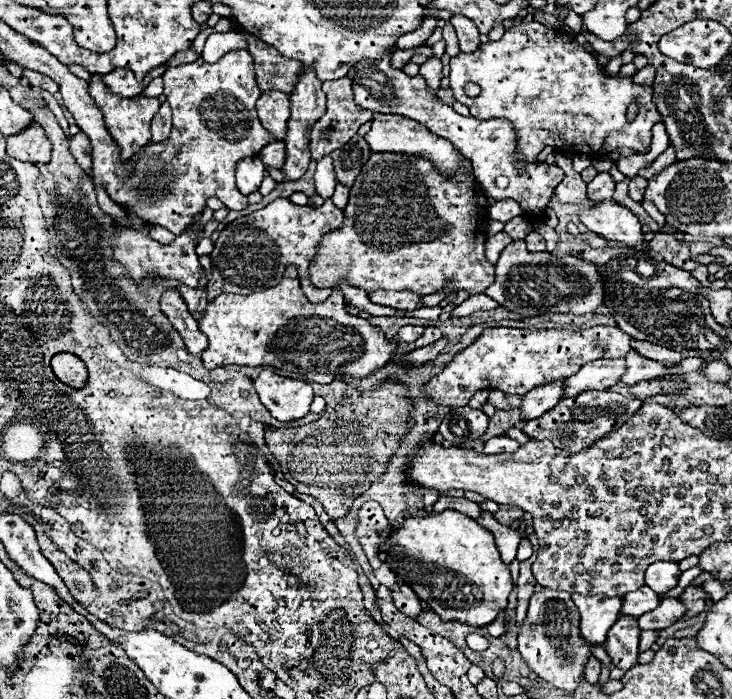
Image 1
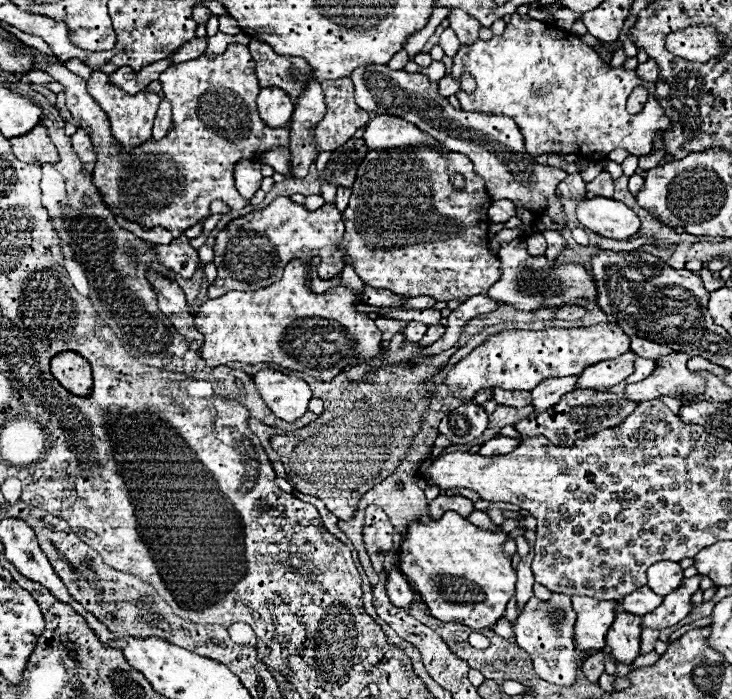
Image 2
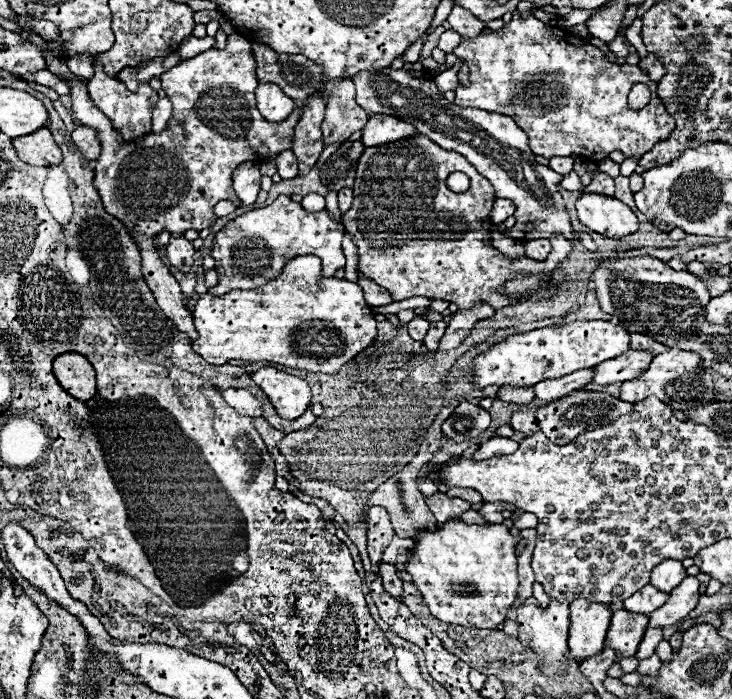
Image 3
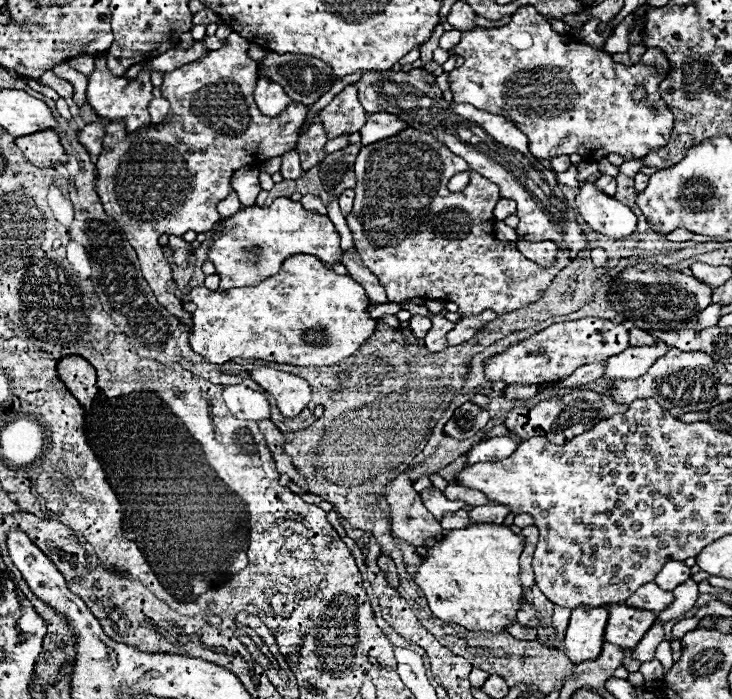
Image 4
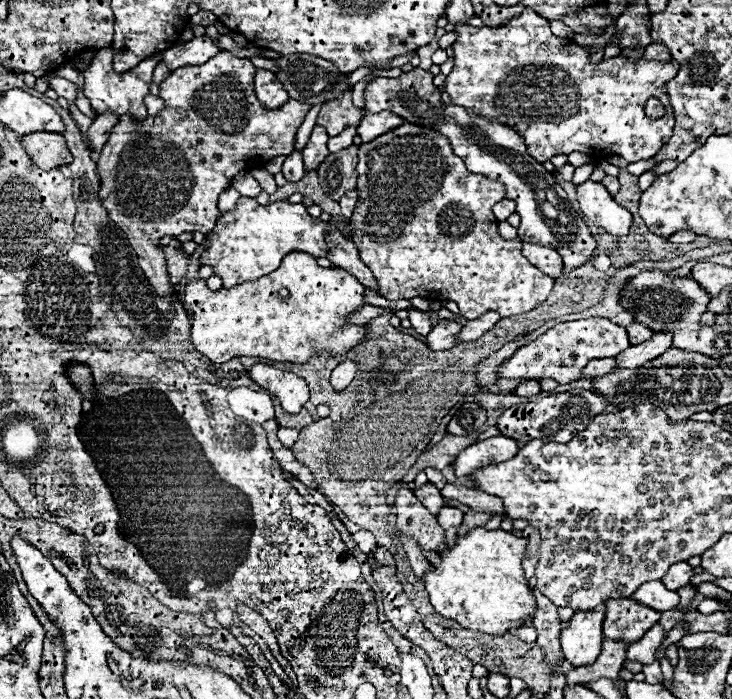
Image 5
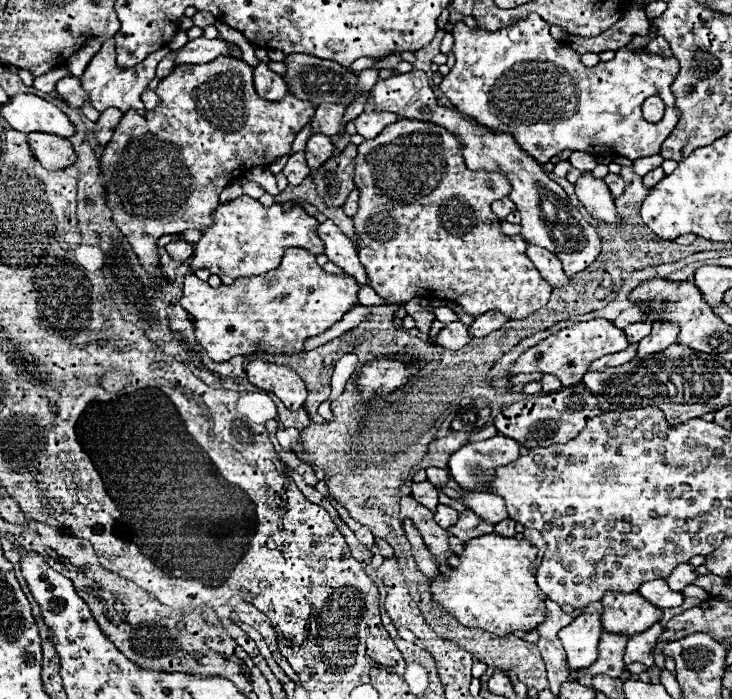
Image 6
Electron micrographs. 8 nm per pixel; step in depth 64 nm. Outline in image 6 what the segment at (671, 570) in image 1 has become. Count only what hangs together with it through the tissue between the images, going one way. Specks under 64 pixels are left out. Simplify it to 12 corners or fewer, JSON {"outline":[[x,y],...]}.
{"outline":[[680,564],[666,578],[672,590],[680,592],[698,574],[694,566]]}

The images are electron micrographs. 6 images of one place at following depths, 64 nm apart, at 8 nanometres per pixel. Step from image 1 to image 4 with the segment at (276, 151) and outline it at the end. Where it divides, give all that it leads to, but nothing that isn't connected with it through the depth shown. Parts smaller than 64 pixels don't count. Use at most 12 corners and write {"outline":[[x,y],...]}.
{"outline":[[294,150],[282,156],[280,174],[296,180],[302,174],[300,158]]}

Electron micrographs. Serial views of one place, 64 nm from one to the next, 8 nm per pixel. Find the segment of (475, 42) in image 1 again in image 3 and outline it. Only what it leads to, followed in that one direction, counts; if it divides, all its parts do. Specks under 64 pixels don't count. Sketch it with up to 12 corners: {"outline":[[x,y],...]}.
{"outline":[[462,6],[452,8],[448,22],[462,38],[476,38],[484,24]]}

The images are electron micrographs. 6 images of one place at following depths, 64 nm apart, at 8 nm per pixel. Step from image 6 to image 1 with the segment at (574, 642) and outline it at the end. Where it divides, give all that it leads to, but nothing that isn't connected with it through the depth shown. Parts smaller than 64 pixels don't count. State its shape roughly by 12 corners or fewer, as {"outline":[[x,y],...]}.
{"outline":[[572,594],[580,632],[604,644],[620,616],[622,598]]}

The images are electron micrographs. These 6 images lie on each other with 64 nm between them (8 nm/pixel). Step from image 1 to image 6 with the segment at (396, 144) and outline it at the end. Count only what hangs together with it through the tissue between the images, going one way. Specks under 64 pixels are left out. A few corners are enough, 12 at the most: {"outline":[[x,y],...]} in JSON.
{"outline":[[362,112],[354,120],[358,134],[376,138],[400,118],[388,112]]}

